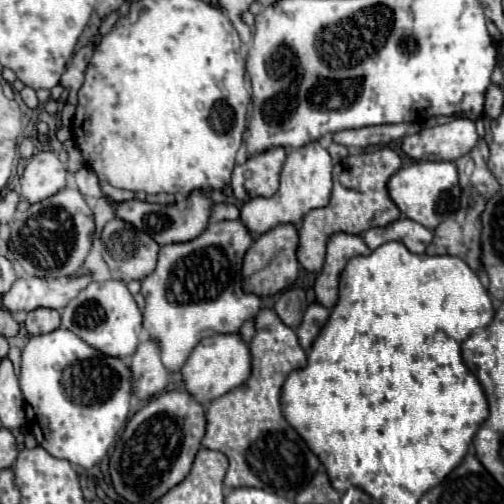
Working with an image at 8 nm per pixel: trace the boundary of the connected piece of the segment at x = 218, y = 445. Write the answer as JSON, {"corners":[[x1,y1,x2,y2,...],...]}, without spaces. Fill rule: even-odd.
{"corners":[[261,309,255,315,255,331,257,333,249,343,251,375,241,385,241,391,249,395,249,403,245,403,245,411,233,411,233,403,225,407,225,399,207,407,207,427,201,445,227,455,229,469,225,475,225,487,261,487,263,491,273,491,293,501,293,497,313,479,319,459,285,421,279,407,279,395,285,377,293,369,305,367,307,357,295,331,283,325,273,309]]}

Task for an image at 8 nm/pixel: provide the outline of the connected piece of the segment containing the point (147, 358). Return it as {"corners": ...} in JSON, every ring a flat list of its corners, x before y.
{"corners":[[145,339,135,355,131,357,129,369,133,371,133,395,141,401,163,393,169,373,165,371,161,359,159,359,159,349,157,343,151,339]]}

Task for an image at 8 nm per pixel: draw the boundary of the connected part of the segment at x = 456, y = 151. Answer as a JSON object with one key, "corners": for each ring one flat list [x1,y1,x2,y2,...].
{"corners":[[459,117,445,125,423,129,403,139,403,151,415,161,455,161,477,143,475,123]]}

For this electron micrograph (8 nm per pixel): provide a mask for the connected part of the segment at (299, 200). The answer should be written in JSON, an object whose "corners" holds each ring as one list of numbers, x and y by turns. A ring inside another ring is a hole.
{"corners":[[317,141,307,143,301,149,295,149,287,155,285,165,281,169,281,183,273,197,255,197,241,207,241,223,245,223,251,235,263,235,265,231,281,225,293,223,297,225,311,209,325,207,331,195,331,157,327,149,323,149]]}

